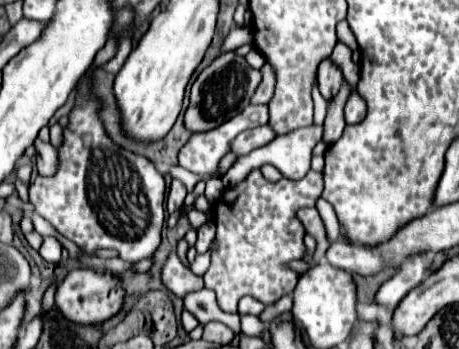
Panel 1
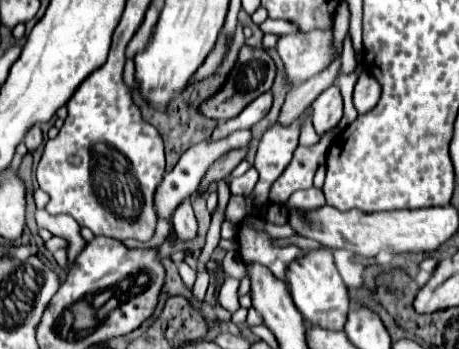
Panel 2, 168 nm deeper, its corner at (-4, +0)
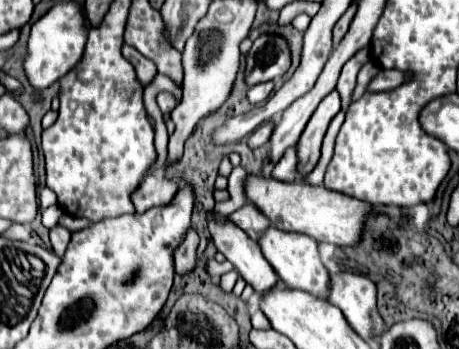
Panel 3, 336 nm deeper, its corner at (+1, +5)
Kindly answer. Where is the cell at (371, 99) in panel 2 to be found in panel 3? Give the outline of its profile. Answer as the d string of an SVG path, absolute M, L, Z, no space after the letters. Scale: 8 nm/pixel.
M382 69L380 75L376 75L370 81L368 91L390 91L390 89L400 87L408 79L410 79L410 73L402 73L402 71L396 71L396 69Z

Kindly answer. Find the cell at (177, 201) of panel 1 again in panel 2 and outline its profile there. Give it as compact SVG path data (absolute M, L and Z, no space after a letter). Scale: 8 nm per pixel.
M183 200L181 208L177 208L177 212L173 212L171 220L173 220L173 228L181 240L191 240L197 234L197 220L193 216L193 208L191 208L189 200Z

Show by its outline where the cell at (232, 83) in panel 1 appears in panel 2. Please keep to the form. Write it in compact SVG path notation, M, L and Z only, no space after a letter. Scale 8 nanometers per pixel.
M243 46L239 50L239 58L233 66L233 70L229 72L225 84L213 94L209 96L207 100L203 100L199 104L199 112L209 118L209 120L217 120L217 122L223 122L223 120L229 120L229 118L235 118L243 112L243 108L253 102L257 96L261 96L263 92L267 92L271 86L273 86L273 80L275 80L275 62L271 60L271 56L263 50L263 48L253 48L253 46Z

